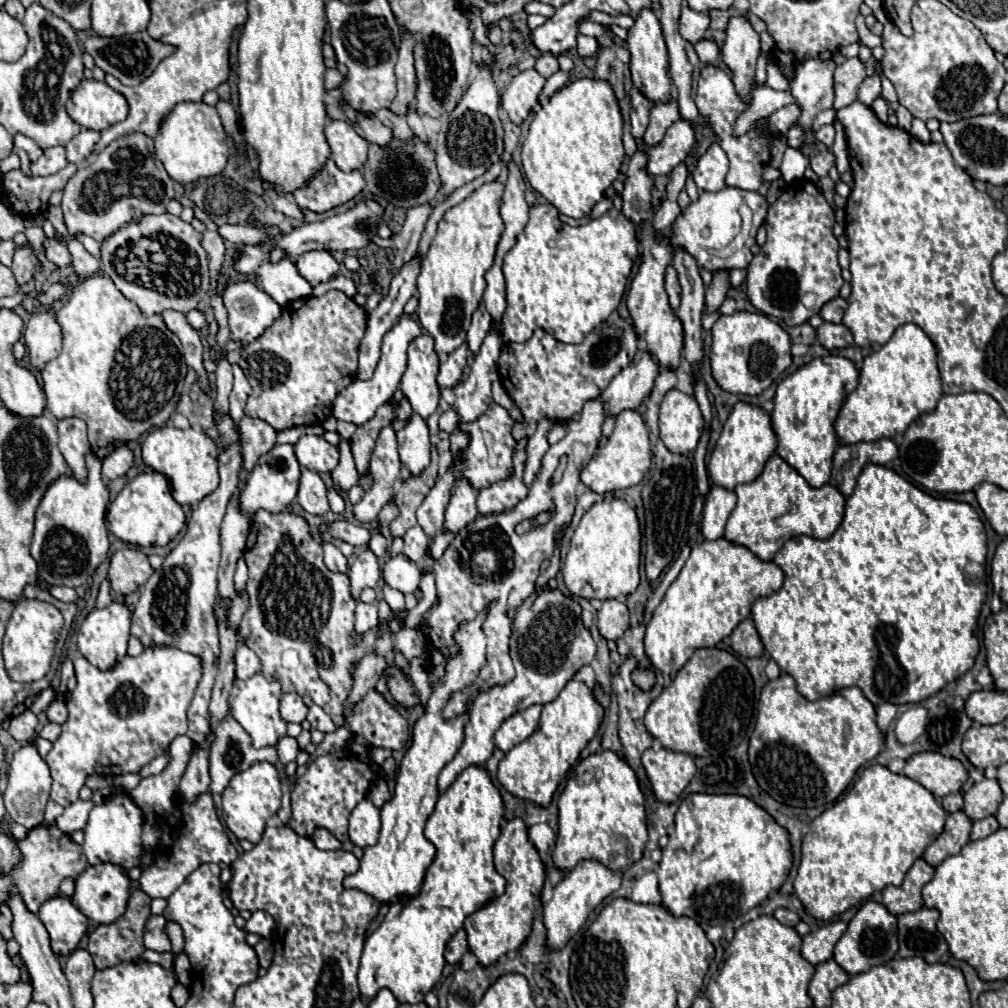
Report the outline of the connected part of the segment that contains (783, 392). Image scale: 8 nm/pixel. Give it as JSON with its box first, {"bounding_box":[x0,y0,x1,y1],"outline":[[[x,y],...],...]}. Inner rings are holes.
{"bounding_box":[771,354,859,488],"outline":[[[829,354],[803,364],[777,386],[773,400],[775,408],[771,412],[773,430],[779,440],[777,454],[789,466],[793,466],[813,488],[829,482],[831,458],[837,450],[837,434],[833,424],[845,398],[853,392],[853,388],[857,388],[857,378],[859,370],[849,358]]]}

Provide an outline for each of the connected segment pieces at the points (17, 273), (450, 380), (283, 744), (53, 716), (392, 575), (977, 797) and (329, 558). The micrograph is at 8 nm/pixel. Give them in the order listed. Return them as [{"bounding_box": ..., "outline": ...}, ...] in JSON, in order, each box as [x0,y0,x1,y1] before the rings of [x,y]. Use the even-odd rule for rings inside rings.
[{"bounding_box":[11,246,39,286],"outline":[[[23,246],[23,248],[17,248],[17,250],[15,250],[11,270],[13,270],[15,282],[17,282],[19,286],[27,284],[27,282],[33,278],[33,274],[39,270],[39,260],[37,260],[37,256],[31,252],[29,246]]]},{"bounding_box":[437,344,467,388],"outline":[[[467,344],[459,346],[455,352],[451,352],[441,360],[439,376],[437,376],[439,388],[453,388],[459,382],[465,368],[465,356],[467,356]]]},{"bounding_box":[277,736,299,764],"outline":[[[283,736],[279,742],[277,742],[277,752],[279,752],[279,760],[283,764],[287,762],[293,762],[295,756],[299,754],[299,746],[297,746],[297,740],[291,738],[291,736]]]},{"bounding_box":[47,700,67,724],"outline":[[[53,700],[53,702],[49,704],[49,708],[47,708],[47,716],[49,716],[51,722],[63,724],[63,722],[67,720],[67,708],[65,708],[65,704],[59,702],[59,700]]]},{"bounding_box":[383,554,421,594],"outline":[[[399,554],[399,556],[393,556],[393,558],[385,564],[385,568],[383,568],[383,580],[385,580],[391,588],[395,588],[395,590],[399,590],[399,592],[403,592],[403,594],[415,592],[415,590],[419,588],[421,570],[419,570],[419,566],[417,566],[413,560],[409,560],[405,554]]]},{"bounding_box":[965,778,1003,820],"outline":[[[983,778],[981,782],[975,782],[965,794],[965,814],[971,820],[981,820],[985,816],[991,816],[997,812],[999,802],[1003,800],[1003,790],[997,782],[997,778]]]},{"bounding_box":[323,542,347,572],"outline":[[[323,542],[325,552],[325,564],[333,572],[347,572],[347,558],[339,552],[339,548],[333,542]]]}]

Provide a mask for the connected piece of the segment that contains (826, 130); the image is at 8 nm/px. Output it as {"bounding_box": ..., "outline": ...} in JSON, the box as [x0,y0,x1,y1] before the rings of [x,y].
{"bounding_box":[815,126,835,148],"outline":[[[821,126],[817,132],[815,132],[815,138],[819,142],[823,142],[827,148],[833,146],[833,140],[835,140],[835,128],[833,126]]]}

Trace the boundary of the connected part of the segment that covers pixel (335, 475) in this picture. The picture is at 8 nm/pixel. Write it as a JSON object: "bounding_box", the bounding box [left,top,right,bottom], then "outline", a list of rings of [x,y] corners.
{"bounding_box":[331,440,357,492],"outline":[[[341,440],[339,452],[341,452],[341,460],[339,460],[339,466],[331,472],[331,478],[335,488],[339,488],[341,492],[347,492],[351,486],[357,484],[357,468],[355,468],[351,446],[347,440]]]}

